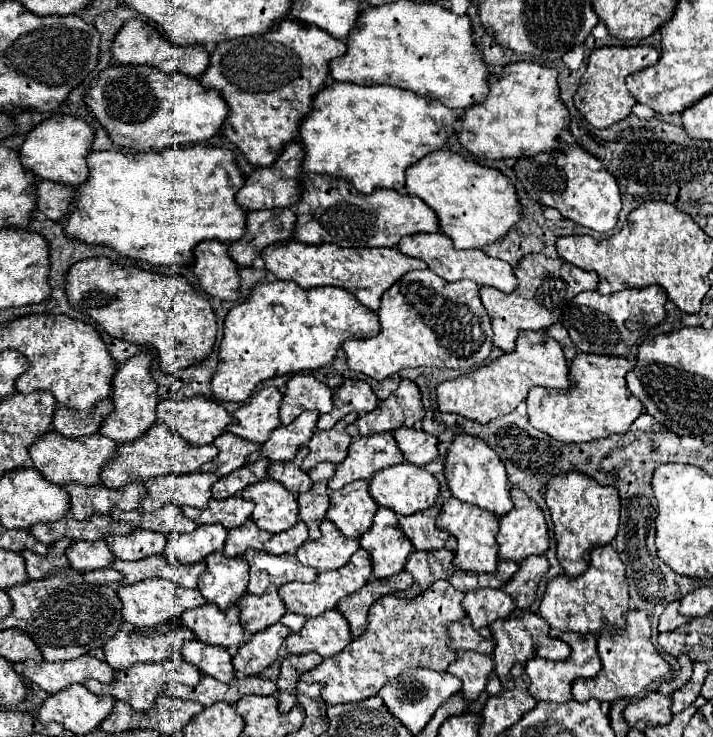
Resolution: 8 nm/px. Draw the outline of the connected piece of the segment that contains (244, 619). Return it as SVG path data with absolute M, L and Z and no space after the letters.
M275 586L261 596L245 594L237 604L241 608L241 626L249 634L257 634L267 626L277 624L285 614L285 604L281 604Z

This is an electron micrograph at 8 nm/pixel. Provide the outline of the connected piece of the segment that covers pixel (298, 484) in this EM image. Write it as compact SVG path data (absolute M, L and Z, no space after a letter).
M301 446L293 460L289 460L289 462L273 462L269 466L269 470L267 470L269 478L281 482L285 488L289 488L295 494L307 492L311 488L311 478L307 476L307 472L301 470L301 460L305 458L305 454L307 454L307 448Z

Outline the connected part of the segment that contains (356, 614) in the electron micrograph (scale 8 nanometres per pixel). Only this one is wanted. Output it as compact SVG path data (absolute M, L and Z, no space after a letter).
M403 570L403 572L399 572L397 576L391 576L391 578L381 578L381 580L373 578L361 590L353 592L351 596L345 596L337 604L337 608L349 620L351 634L361 636L361 632L365 632L367 622L369 622L367 614L369 614L369 608L375 600L379 600L381 596L387 596L387 594L407 590L411 584L413 584L413 578L409 576L407 570Z

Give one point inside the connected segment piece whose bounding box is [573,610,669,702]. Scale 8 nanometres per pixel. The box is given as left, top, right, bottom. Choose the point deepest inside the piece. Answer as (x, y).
(630, 662)

